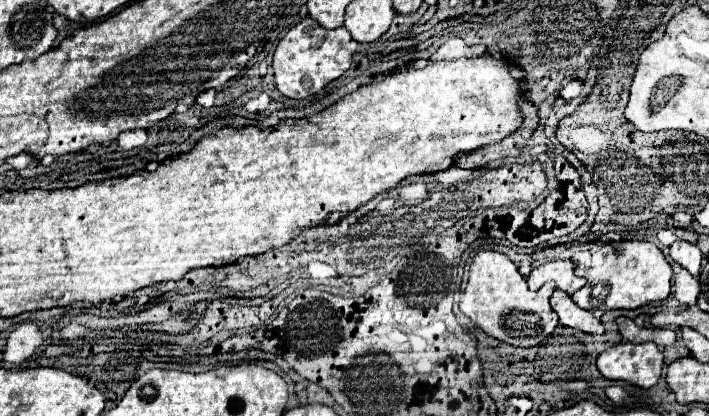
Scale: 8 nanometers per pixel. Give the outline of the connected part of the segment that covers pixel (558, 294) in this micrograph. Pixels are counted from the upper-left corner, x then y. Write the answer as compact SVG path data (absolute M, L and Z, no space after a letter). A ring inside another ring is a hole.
M555 290L553 292L551 306L559 314L559 322L563 326L571 326L571 328L581 330L581 332L587 332L587 334L603 334L605 332L603 324L589 310L579 308L569 298L569 294L565 294L563 290Z

